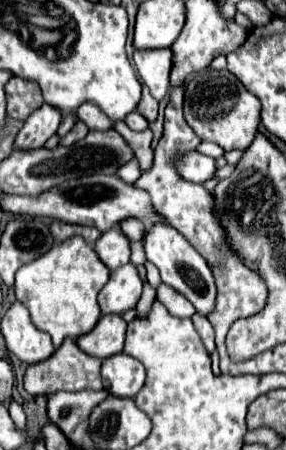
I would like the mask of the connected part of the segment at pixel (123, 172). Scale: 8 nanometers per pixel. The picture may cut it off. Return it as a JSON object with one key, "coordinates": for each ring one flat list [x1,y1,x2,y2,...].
{"coordinates":[[131,158,129,164,121,166,121,168,117,170,117,176,123,178,123,182,133,184,133,182,139,178,139,162,137,162,137,158]]}

